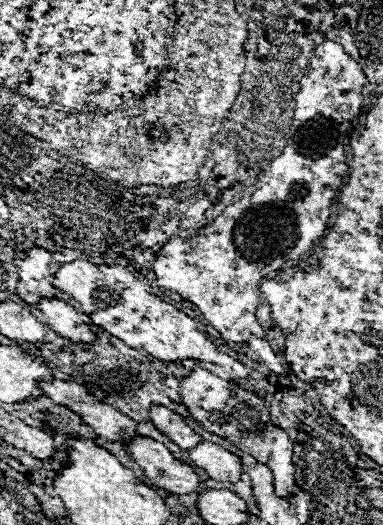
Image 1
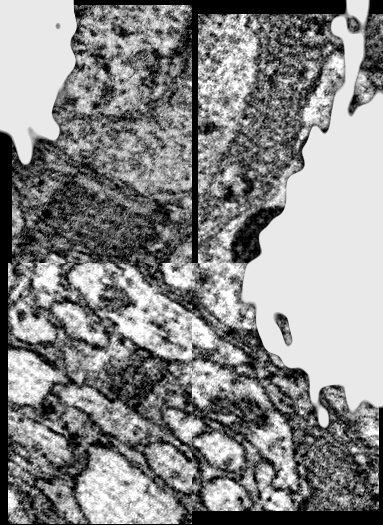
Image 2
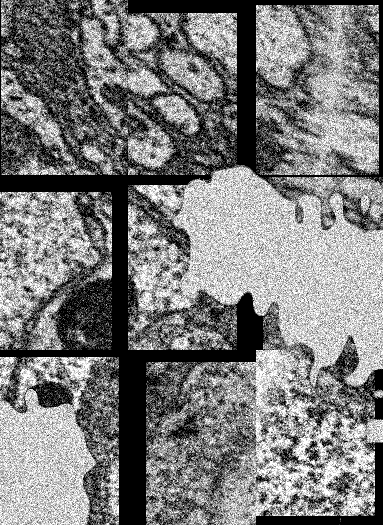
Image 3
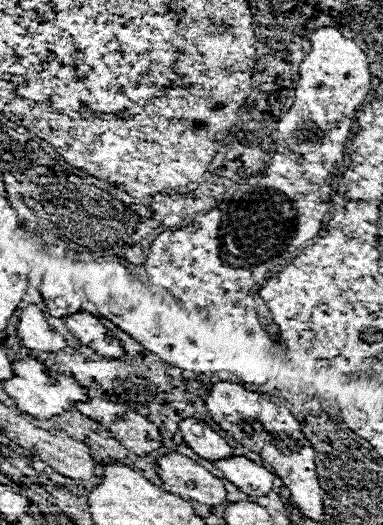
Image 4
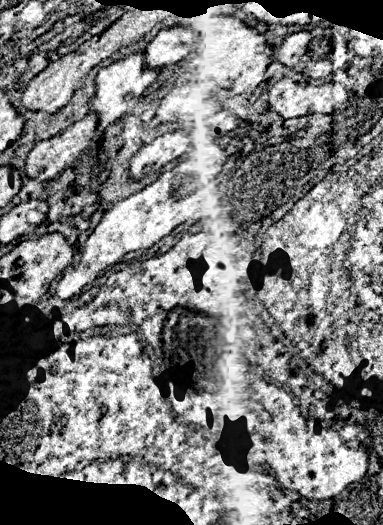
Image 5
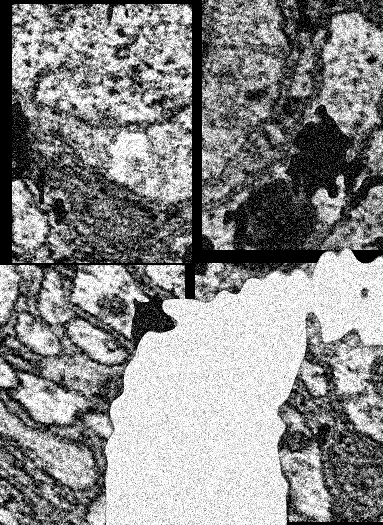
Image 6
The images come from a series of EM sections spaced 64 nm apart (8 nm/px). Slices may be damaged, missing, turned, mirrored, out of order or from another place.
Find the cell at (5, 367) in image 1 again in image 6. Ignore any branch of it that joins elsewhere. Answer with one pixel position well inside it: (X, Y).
(49, 403)

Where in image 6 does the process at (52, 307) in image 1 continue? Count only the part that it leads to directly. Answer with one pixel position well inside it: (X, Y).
(105, 348)

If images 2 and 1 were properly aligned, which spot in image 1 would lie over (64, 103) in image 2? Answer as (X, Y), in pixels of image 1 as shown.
(53, 99)

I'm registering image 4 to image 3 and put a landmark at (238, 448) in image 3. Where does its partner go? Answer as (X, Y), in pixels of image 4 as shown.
(149, 97)

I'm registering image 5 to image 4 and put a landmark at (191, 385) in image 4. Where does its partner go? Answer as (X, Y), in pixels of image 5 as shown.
(82, 222)

